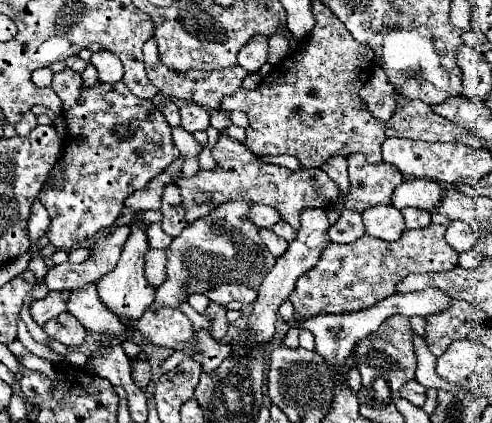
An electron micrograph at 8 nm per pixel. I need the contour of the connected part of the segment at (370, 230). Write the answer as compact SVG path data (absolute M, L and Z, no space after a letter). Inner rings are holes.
M376 205L362 213L366 233L382 241L396 241L404 231L404 217L392 205Z

